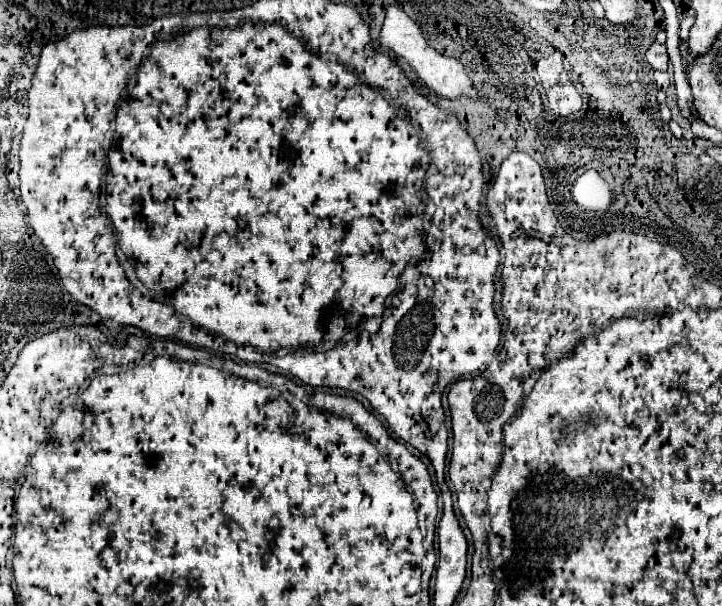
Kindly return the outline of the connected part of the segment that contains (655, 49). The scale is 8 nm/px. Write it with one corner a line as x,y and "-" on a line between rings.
653,42
651,48
647,50
647,62
649,62
655,70
669,70
669,56
667,56
665,44

